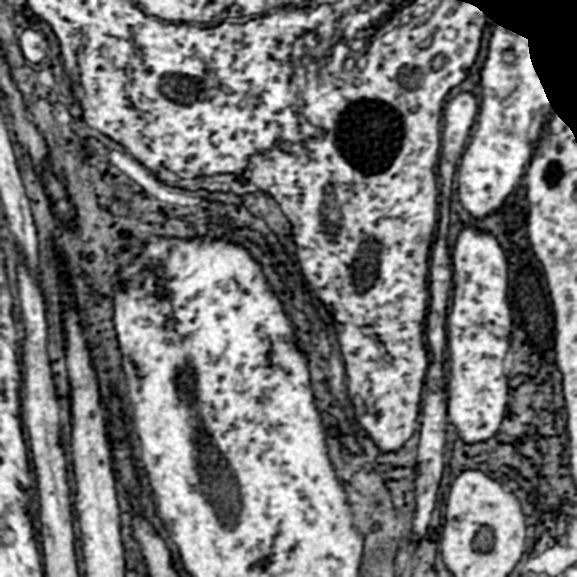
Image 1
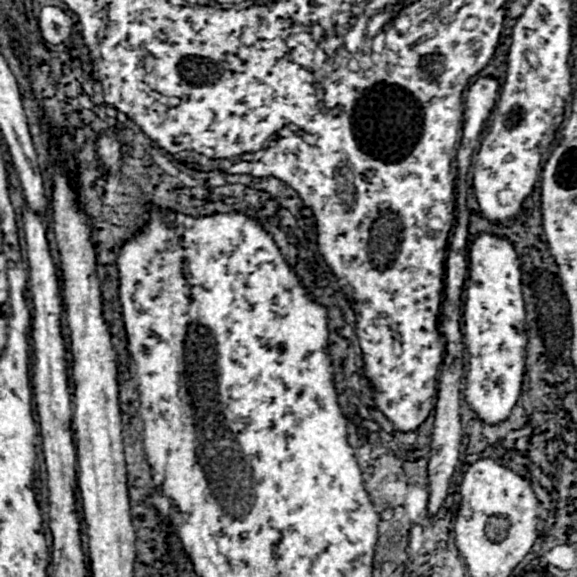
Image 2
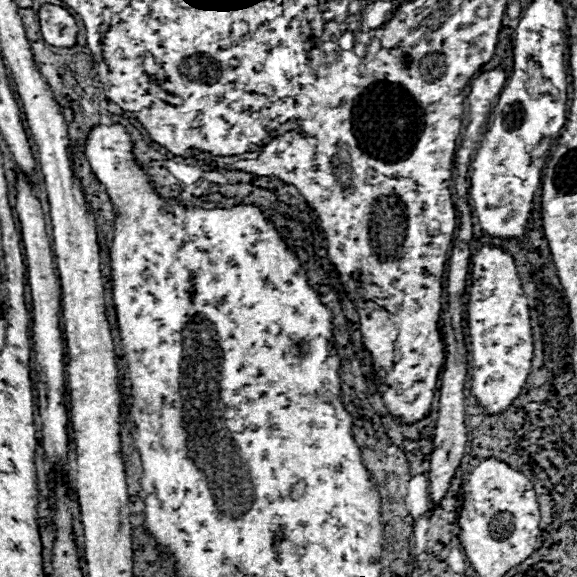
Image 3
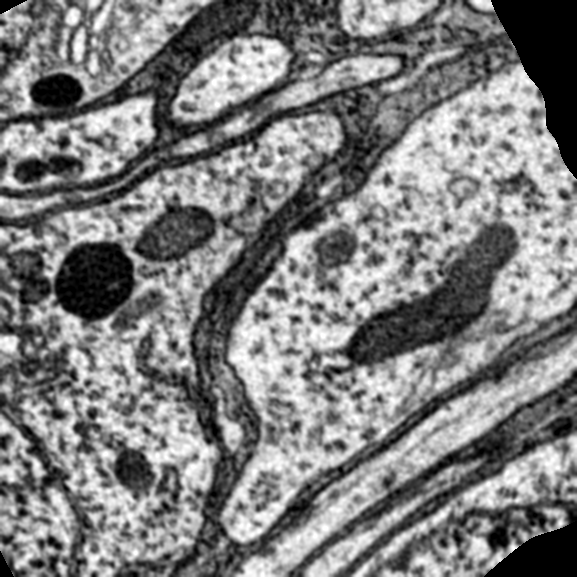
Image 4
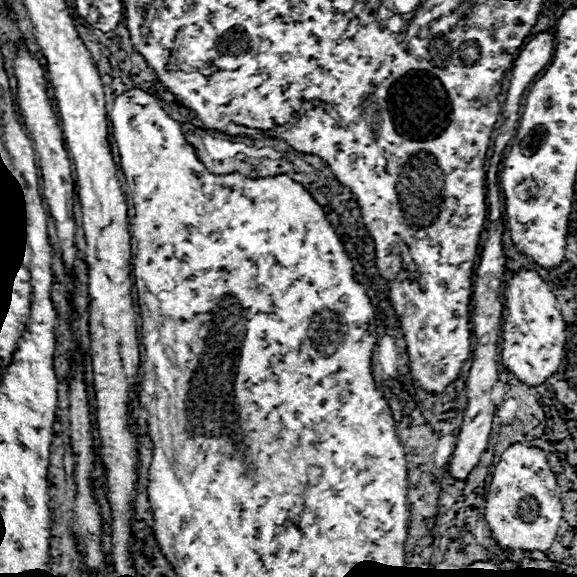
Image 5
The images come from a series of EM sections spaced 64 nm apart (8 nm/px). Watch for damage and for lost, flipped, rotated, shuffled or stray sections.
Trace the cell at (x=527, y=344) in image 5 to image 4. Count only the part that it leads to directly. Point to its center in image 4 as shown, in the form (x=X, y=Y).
(x=234, y=72)

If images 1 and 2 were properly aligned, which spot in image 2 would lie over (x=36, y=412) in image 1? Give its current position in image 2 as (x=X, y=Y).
(x=48, y=393)

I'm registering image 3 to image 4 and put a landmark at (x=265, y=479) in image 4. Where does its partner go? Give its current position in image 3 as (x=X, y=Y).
(x=131, y=179)

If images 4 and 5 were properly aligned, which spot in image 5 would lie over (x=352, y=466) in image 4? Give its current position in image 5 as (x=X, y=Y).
(x=130, y=237)

